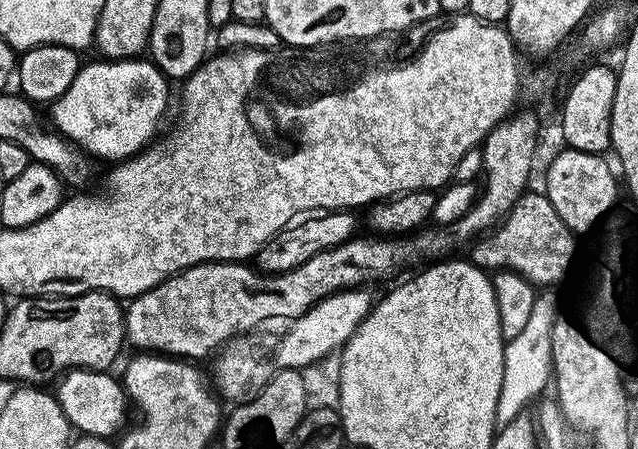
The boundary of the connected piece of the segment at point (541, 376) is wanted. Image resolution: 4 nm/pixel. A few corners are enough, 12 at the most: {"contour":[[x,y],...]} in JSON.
{"contour":[[544,288],[504,344],[497,423],[535,403],[553,377],[557,291]]}

